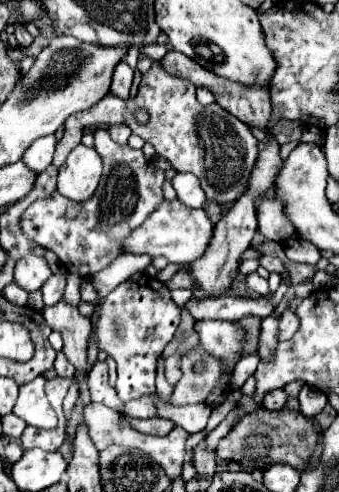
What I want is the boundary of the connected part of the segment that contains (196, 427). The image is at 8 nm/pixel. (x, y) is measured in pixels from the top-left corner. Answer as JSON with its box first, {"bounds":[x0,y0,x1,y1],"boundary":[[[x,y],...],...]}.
{"bounds":[161,404,211,434],"boundary":[[[197,404],[197,406],[187,406],[187,408],[167,408],[161,406],[161,418],[173,420],[177,426],[183,426],[189,434],[201,432],[207,426],[211,408],[207,404]]]}

